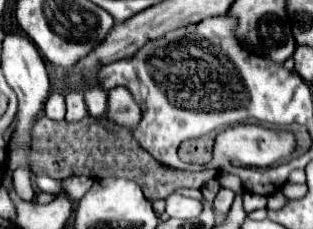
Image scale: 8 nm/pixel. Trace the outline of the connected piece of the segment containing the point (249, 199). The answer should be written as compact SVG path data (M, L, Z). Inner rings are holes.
M249 191L243 193L243 209L245 209L247 213L251 213L251 211L255 211L255 209L263 209L265 203L267 203L267 199L265 199L263 195L253 195L253 193L249 193Z

